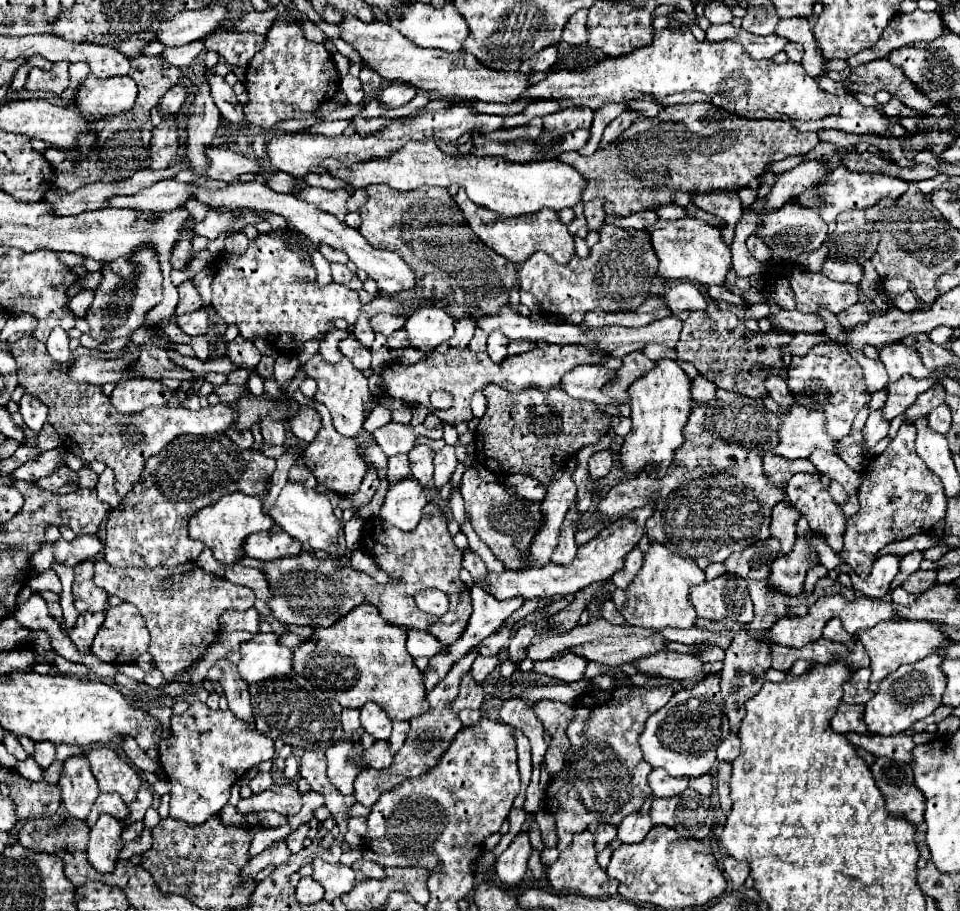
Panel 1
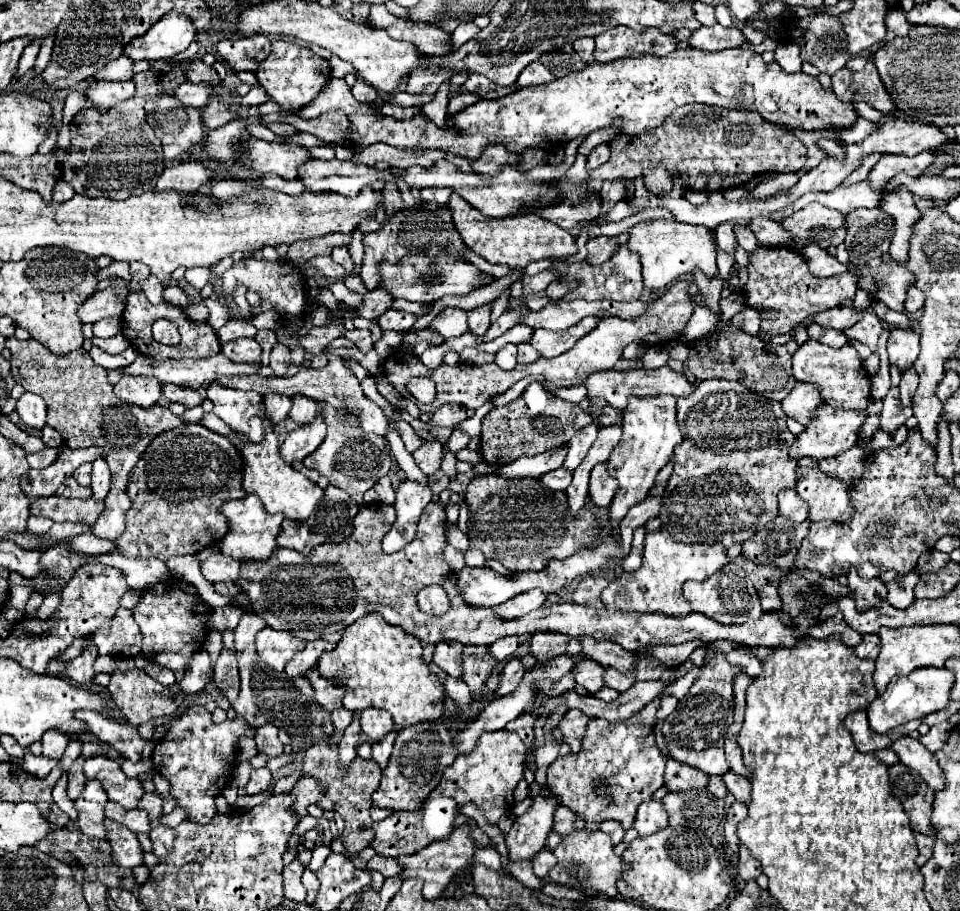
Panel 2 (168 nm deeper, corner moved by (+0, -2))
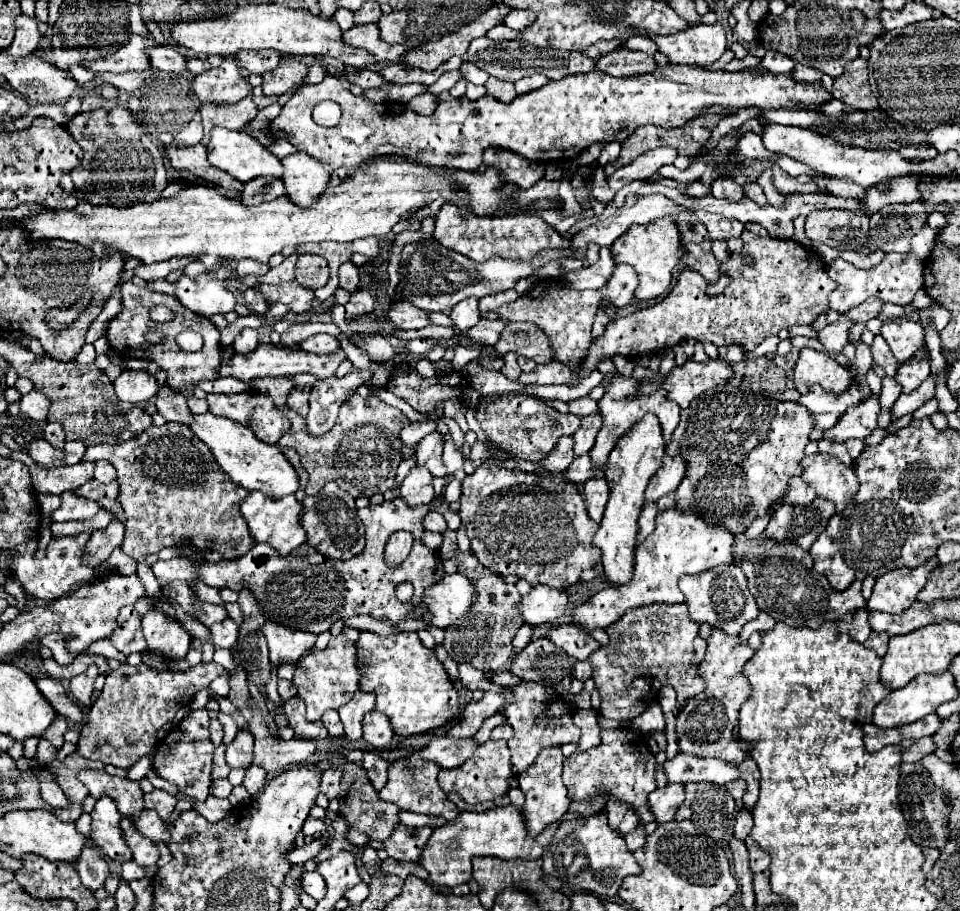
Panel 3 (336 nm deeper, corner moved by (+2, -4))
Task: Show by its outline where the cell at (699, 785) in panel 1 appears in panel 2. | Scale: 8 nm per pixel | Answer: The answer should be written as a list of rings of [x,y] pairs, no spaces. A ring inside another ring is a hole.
[[[712,777],[712,779],[710,779],[710,785],[708,785],[706,789],[708,789],[712,795],[716,795],[716,797],[726,797],[726,795],[728,795],[728,789],[726,789],[722,777]]]

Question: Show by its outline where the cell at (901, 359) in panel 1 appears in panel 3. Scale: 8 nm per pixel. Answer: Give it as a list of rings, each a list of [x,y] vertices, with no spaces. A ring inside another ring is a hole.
[[[894,319],[894,321],[886,321],[882,325],[880,335],[886,339],[886,343],[890,345],[892,355],[904,363],[908,359],[912,359],[912,355],[922,347],[924,343],[924,331],[920,327],[920,323],[916,321],[908,321],[908,319]]]

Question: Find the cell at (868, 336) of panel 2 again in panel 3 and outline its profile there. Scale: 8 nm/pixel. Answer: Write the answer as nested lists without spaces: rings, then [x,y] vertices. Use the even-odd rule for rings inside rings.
[[[876,335],[874,343],[872,343],[872,359],[876,365],[880,365],[888,377],[894,377],[896,375],[896,369],[898,369],[898,361],[890,357],[890,349],[888,349],[888,343],[882,339],[882,335]]]

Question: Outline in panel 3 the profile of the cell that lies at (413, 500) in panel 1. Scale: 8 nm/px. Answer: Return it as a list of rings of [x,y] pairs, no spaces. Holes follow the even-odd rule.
[[[414,467],[408,477],[400,485],[400,497],[410,505],[418,507],[424,503],[432,503],[434,499],[434,487],[432,487],[432,475],[426,469]]]

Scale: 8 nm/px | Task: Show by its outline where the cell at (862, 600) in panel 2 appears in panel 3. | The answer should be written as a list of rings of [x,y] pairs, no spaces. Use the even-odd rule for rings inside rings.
[[[766,557],[766,559],[748,559],[734,561],[740,565],[748,579],[748,587],[760,607],[760,611],[770,613],[776,621],[782,621],[790,627],[810,627],[818,629],[826,621],[848,621],[858,609],[866,609],[866,599],[862,597],[862,581],[854,581],[848,589],[836,591],[828,583],[828,579],[814,569],[806,569],[802,563],[794,559]]]

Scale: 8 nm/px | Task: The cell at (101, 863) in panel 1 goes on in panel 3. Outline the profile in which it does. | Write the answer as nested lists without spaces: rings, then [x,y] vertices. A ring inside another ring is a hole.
[[[122,817],[122,819],[120,819],[120,829],[122,829],[122,835],[124,835],[126,845],[128,845],[130,851],[132,851],[132,861],[134,861],[134,863],[138,863],[138,865],[144,867],[144,865],[154,865],[154,863],[158,861],[160,853],[158,853],[158,847],[154,845],[154,841],[144,839],[144,837],[136,831],[134,823],[132,823],[128,817]]]

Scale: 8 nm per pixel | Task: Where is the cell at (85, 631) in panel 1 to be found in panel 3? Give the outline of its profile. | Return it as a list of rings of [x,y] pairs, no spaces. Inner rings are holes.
[[[92,663],[84,673],[74,677],[70,681],[70,693],[74,695],[76,701],[80,701],[84,707],[90,705],[90,695],[94,691],[94,679],[98,677],[98,667]]]

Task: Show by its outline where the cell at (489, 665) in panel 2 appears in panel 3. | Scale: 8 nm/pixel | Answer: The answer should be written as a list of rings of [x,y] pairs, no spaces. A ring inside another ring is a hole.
[[[458,551],[458,553],[456,553],[456,559],[460,561],[458,573],[462,573],[462,575],[466,575],[468,579],[474,581],[474,585],[476,585],[476,589],[478,589],[478,601],[470,607],[470,611],[468,611],[462,619],[458,619],[456,623],[452,623],[452,625],[448,627],[448,631],[444,631],[444,647],[446,647],[446,651],[448,651],[448,655],[450,655],[452,661],[456,661],[456,663],[468,663],[468,665],[472,665],[472,667],[476,667],[476,669],[480,669],[480,671],[484,671],[484,673],[496,673],[498,669],[504,669],[504,667],[506,667],[506,663],[508,663],[508,659],[510,659],[510,655],[512,655],[512,639],[514,639],[514,635],[516,635],[516,629],[520,629],[522,623],[524,623],[524,621],[514,613],[514,605],[520,601],[520,593],[516,591],[514,585],[504,583],[498,575],[494,575],[494,573],[488,571],[484,565],[480,565],[478,559],[476,559],[476,555],[472,555],[472,553],[462,555],[462,553]]]

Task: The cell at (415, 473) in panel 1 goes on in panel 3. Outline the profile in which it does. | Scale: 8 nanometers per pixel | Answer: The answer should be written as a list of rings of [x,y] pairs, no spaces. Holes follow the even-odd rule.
[[[430,433],[426,435],[418,445],[416,445],[416,465],[428,469],[434,477],[444,477],[448,471],[442,465],[442,437],[440,433]]]

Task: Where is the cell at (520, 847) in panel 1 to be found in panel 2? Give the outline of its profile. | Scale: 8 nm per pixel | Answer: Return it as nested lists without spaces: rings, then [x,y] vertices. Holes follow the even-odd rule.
[[[532,783],[528,797],[532,799],[532,807],[514,819],[514,825],[506,835],[512,861],[532,859],[538,851],[544,849],[546,837],[552,831],[554,811],[558,809],[558,797],[550,791],[550,787]]]

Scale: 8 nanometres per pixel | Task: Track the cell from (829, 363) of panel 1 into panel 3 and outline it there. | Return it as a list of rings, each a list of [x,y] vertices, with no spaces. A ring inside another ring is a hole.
[[[804,347],[794,367],[794,385],[800,393],[806,393],[812,385],[822,385],[826,393],[842,395],[852,385],[850,369],[840,365],[828,353]]]

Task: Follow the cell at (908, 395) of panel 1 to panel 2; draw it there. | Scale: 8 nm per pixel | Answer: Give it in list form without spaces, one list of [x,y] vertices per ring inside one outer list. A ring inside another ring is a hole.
[[[906,369],[902,373],[902,381],[900,381],[900,401],[904,407],[910,405],[916,389],[918,389],[918,375],[914,369]]]

